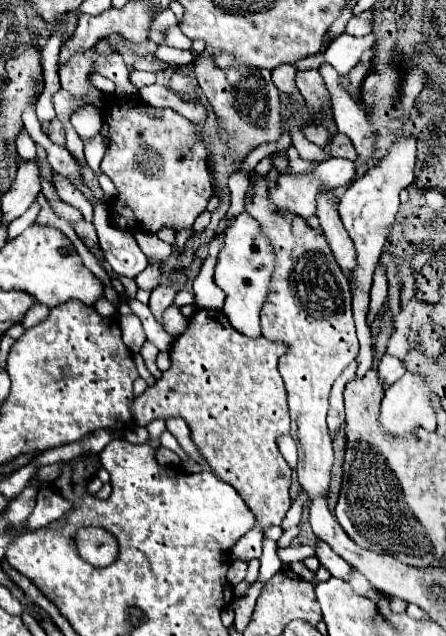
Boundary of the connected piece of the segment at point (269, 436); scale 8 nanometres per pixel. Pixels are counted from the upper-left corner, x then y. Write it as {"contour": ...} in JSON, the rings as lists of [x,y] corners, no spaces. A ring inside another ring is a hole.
{"contour":[[[200,309],[190,317],[186,331],[172,343],[172,367],[164,371],[162,379],[156,381],[154,387],[146,389],[144,395],[134,397],[130,405],[132,421],[142,427],[156,417],[182,417],[192,431],[192,441],[196,443],[204,459],[212,465],[214,473],[230,483],[252,509],[256,517],[256,529],[248,531],[238,539],[236,545],[232,545],[230,555],[236,561],[258,559],[262,553],[262,527],[280,525],[290,509],[288,489],[292,481],[292,469],[288,467],[276,445],[276,433],[290,433],[286,389],[278,373],[280,355],[284,355],[284,347],[280,343],[272,343],[266,337],[260,337],[260,341],[252,341],[250,337],[236,333],[222,311]]]}

